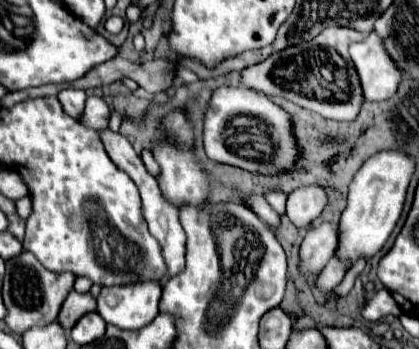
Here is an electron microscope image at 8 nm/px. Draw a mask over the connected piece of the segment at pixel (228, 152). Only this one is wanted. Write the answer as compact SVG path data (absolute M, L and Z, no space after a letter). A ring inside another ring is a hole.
M221 86L213 92L213 98L209 102L207 114L205 114L205 134L203 134L203 144L205 144L205 152L211 160L221 162L221 164L229 164L229 166L237 166L243 170L251 170L255 174L265 174L265 176L273 176L273 174L285 174L289 170L295 170L295 162L297 158L301 158L301 146L295 138L293 132L293 118L287 110L283 110L281 106L277 106L275 102L271 102L267 96L249 90L249 88L231 88L231 86ZM245 114L245 116L255 116L259 120L263 120L267 124L267 132L273 138L273 144L277 146L277 150L273 152L269 162L263 160L251 160L245 156L239 156L237 146L241 144L229 144L227 142L227 124L231 118Z

